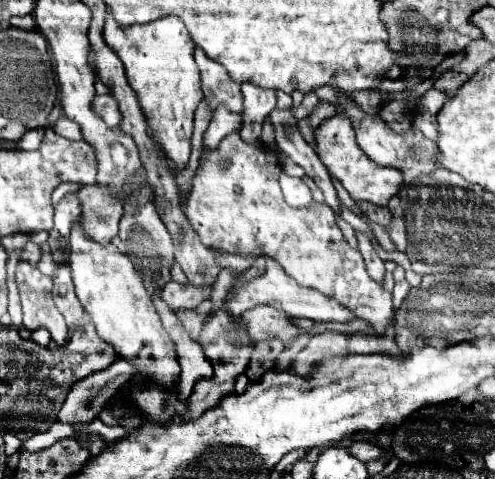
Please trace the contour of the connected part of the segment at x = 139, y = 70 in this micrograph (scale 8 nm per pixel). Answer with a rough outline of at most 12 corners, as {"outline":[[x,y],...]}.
{"outline":[[177,16],[105,22],[147,124],[183,170],[203,100]]}

